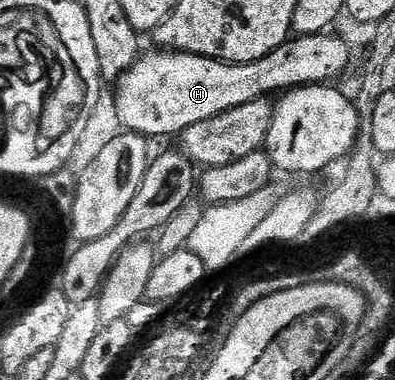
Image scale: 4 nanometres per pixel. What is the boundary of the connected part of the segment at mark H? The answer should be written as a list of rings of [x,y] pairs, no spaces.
[[[334,34],[319,36],[298,36],[286,40],[283,46],[271,50],[263,58],[250,64],[225,64],[221,60],[212,60],[196,56],[190,52],[171,52],[153,50],[150,56],[138,55],[137,61],[116,81],[117,97],[113,104],[117,107],[117,116],[121,119],[121,128],[137,133],[138,136],[173,136],[185,132],[187,126],[203,122],[203,118],[215,118],[215,114],[243,106],[243,102],[255,102],[272,97],[272,92],[284,94],[294,88],[306,88],[309,84],[329,84],[336,76],[345,72],[349,64],[349,44]]]

